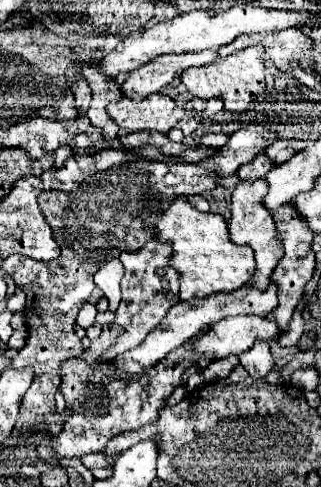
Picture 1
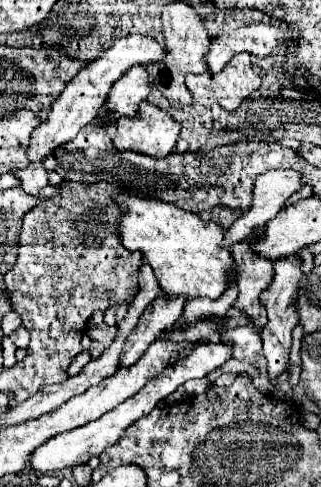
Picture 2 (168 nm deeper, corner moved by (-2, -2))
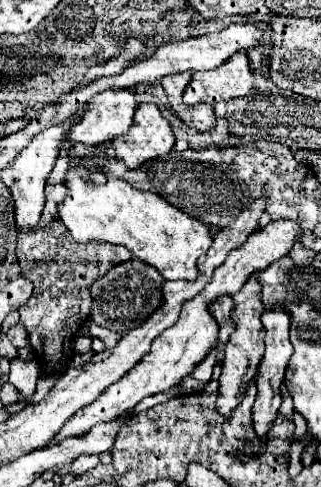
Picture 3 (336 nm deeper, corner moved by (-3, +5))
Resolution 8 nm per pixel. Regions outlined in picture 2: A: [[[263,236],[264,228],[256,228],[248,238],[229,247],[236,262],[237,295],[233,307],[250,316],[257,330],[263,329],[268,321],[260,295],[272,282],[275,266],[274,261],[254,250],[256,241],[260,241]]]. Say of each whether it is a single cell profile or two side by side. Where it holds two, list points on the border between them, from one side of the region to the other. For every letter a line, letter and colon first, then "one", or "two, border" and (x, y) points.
A: one

